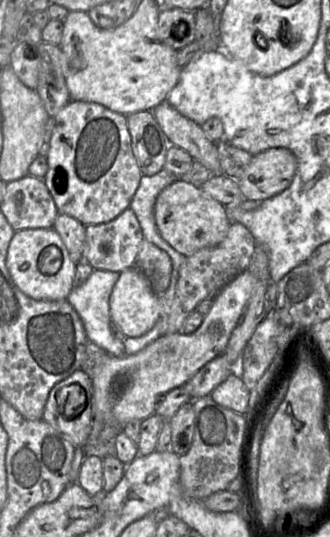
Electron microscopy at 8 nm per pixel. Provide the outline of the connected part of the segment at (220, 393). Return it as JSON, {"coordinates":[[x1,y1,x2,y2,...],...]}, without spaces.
{"coordinates":[[234,373,218,385,210,396,220,406,238,414,244,415,247,412,250,393,242,379]]}

